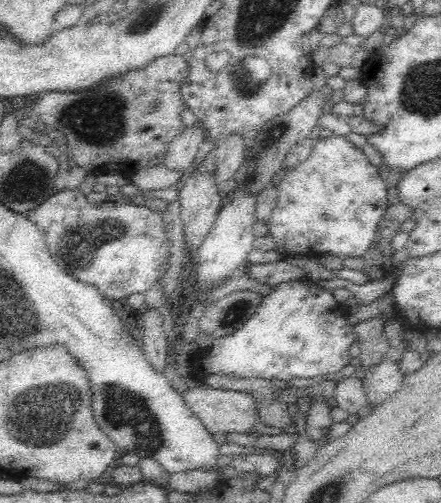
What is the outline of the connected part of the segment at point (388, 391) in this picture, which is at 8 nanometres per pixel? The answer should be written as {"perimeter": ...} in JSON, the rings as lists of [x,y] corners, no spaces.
{"perimeter":[[[393,350],[393,354],[388,358],[384,358],[383,362],[380,362],[378,365],[365,370],[363,386],[366,390],[367,403],[372,405],[372,407],[380,405],[383,401],[386,401],[397,389],[400,389],[402,377],[404,375],[400,373],[400,370],[398,370],[397,358],[399,358],[399,354]]]}

